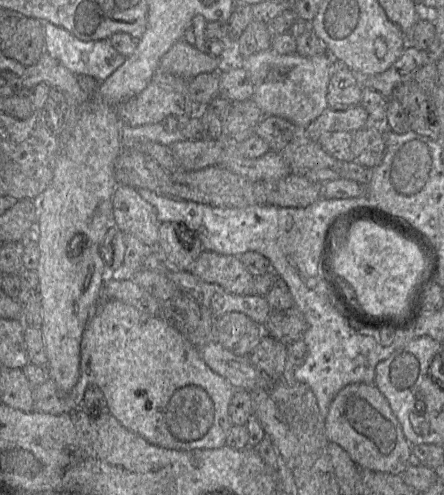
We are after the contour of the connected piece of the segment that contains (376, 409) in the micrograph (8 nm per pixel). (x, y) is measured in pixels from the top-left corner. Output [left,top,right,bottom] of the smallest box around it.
[325,383,412,475]

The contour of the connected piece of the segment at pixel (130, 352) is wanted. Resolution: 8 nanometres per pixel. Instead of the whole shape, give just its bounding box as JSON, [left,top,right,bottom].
[34,298,236,450]

